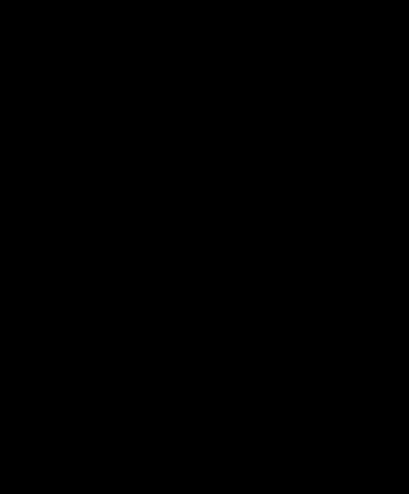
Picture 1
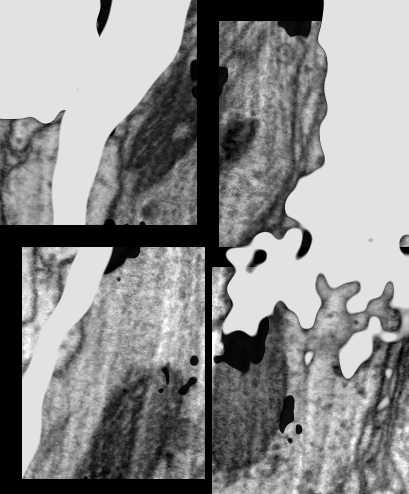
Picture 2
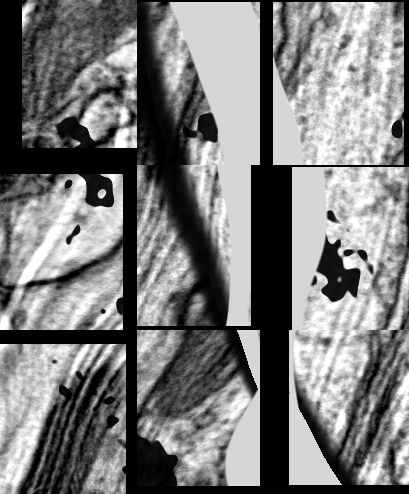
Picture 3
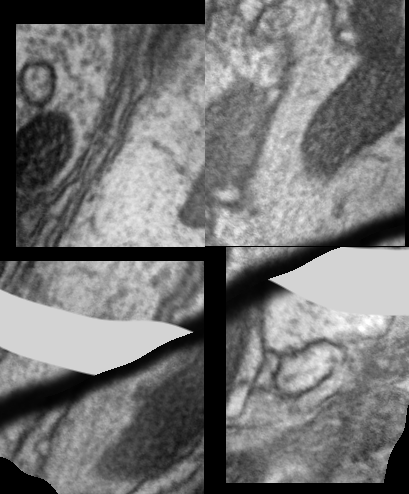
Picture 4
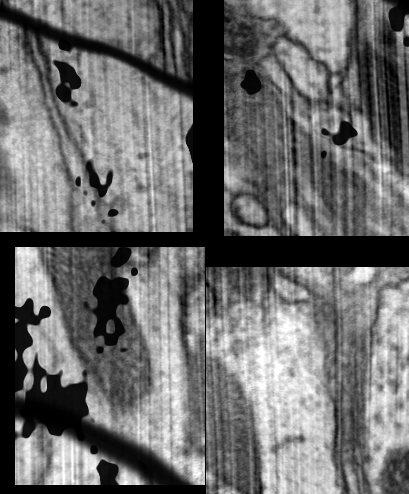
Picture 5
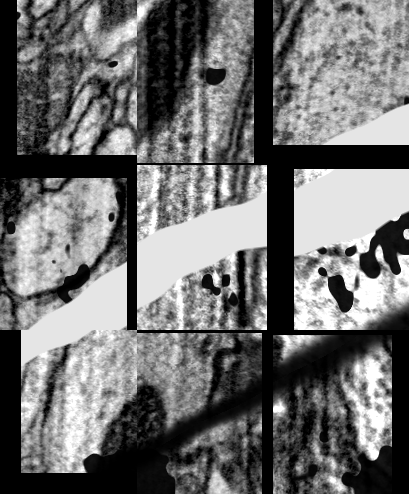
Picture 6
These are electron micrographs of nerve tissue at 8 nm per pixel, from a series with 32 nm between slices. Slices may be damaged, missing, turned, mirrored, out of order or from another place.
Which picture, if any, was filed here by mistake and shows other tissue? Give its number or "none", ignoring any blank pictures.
none

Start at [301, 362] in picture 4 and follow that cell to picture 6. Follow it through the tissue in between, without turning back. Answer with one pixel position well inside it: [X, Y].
[90, 131]

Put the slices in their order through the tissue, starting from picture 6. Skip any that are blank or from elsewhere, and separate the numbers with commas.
6, 4, 5, 3, 2

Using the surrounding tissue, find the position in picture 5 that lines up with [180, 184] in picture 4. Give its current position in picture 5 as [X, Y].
[268, 463]

